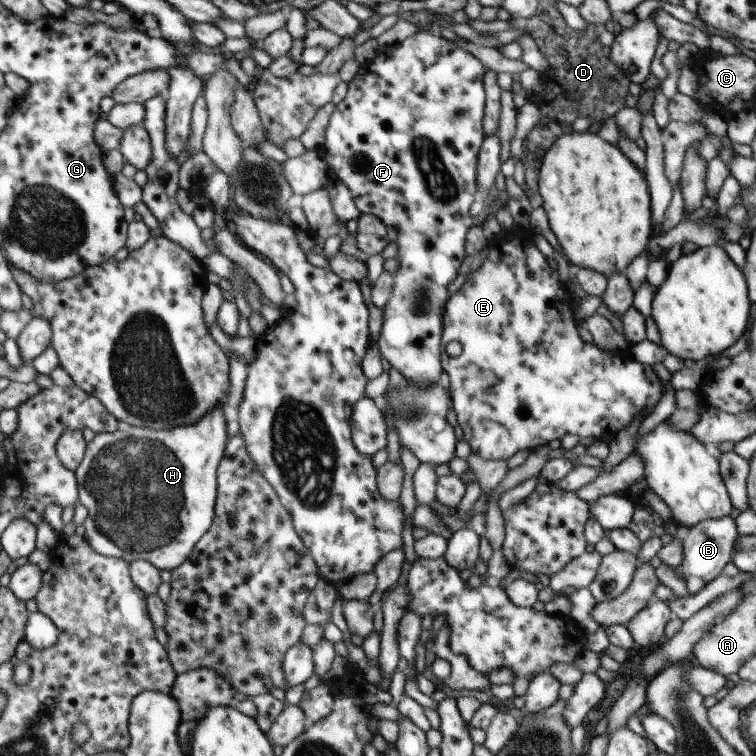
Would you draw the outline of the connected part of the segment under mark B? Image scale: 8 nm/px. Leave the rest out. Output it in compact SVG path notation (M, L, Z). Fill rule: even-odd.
M730 516L714 520L704 520L696 526L692 526L681 535L683 540L683 561L678 570L682 572L688 596L694 596L706 584L723 574L723 568L732 560L734 544L738 540L736 521Z

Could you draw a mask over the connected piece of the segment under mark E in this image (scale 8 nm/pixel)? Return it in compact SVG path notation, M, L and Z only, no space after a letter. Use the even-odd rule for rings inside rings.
M498 233L492 239L488 239L485 248L488 248L490 254L488 254L486 260L482 265L477 268L476 270L472 270L470 274L467 274L466 280L464 280L464 285L461 289L458 290L455 294L453 294L446 306L445 312L443 316L443 331L441 336L441 364L446 374L448 374L450 378L450 392L451 392L451 400L452 400L452 408L454 408L457 414L457 422L461 426L463 430L463 439L470 444L471 452L474 454L478 454L480 458L484 458L484 460L505 460L507 461L511 456L514 456L516 452L519 450L529 450L538 448L542 445L548 445L549 442L554 440L561 440L564 434L574 434L580 436L580 438L593 438L593 439L601 439L605 442L611 441L623 428L626 428L636 416L648 416L648 414L652 414L652 410L656 408L656 404L660 402L660 398L662 398L662 394L664 394L664 386L662 386L662 382L660 382L660 378L658 378L657 374L653 371L653 368L648 365L640 364L640 362L636 361L634 358L631 357L629 354L622 354L620 356L608 354L608 352L604 352L600 350L600 347L597 347L593 342L592 343L585 343L579 335L578 324L576 322L575 314L572 309L572 305L576 302L575 297L573 294L567 289L562 286L560 282L558 271L554 270L549 264L548 259L538 251L536 245L530 242L530 239L526 239L526 244L524 244L524 240L507 240L504 234ZM449 342L460 342L462 344L462 353L458 357L449 356L446 352L446 346L448 346Z

